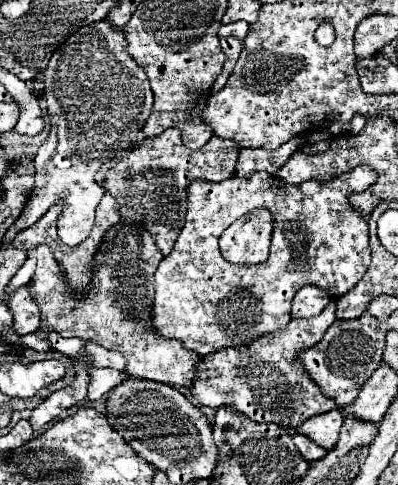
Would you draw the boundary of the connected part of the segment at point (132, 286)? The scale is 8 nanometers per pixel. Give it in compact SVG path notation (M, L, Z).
M121 220L113 226L99 254L95 256L95 276L93 288L87 298L77 298L65 286L65 276L57 266L49 246L37 246L37 268L33 280L29 282L31 296L41 310L41 324L47 324L53 332L63 338L83 338L95 344L117 350L127 358L125 372L135 378L149 378L155 382L165 382L171 386L189 386L195 378L195 366L201 360L195 352L187 352L179 340L161 338L151 324L151 304L153 304L153 274L161 262L163 254L155 246L151 234L141 228L141 224Z

